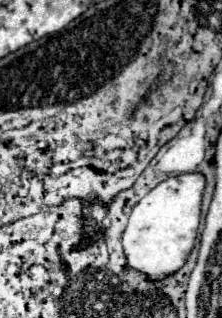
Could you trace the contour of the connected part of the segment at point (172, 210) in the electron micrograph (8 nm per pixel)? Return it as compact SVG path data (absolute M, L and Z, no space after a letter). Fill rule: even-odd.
M202 173L168 177L134 207L128 227L122 235L126 269L136 269L148 275L150 281L160 281L184 267L198 235L204 187L206 177Z

